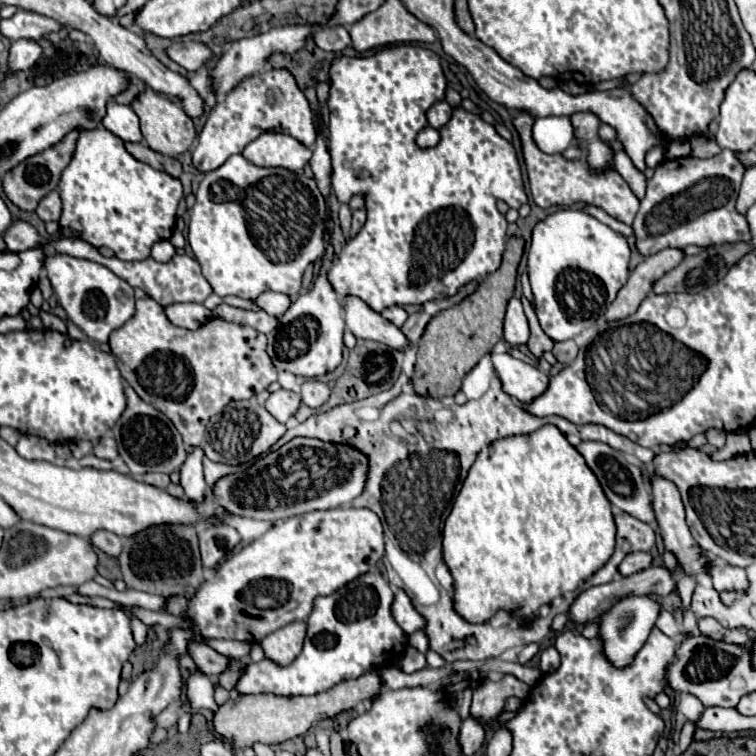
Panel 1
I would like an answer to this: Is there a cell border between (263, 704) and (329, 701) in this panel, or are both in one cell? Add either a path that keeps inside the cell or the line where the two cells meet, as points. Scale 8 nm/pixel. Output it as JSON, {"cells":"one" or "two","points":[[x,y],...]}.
{"cells":"one","points":[[297,709]]}

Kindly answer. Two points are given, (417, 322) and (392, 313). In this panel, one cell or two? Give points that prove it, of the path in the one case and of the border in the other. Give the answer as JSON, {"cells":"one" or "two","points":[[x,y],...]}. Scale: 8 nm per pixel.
{"cells":"two","points":[[401,328],[407,322],[407,319],[410,315]]}

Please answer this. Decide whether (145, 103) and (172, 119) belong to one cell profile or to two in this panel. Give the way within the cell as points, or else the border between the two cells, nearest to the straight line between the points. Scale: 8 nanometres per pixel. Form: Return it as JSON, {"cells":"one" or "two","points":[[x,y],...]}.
{"cells":"one","points":[[157,116]]}

